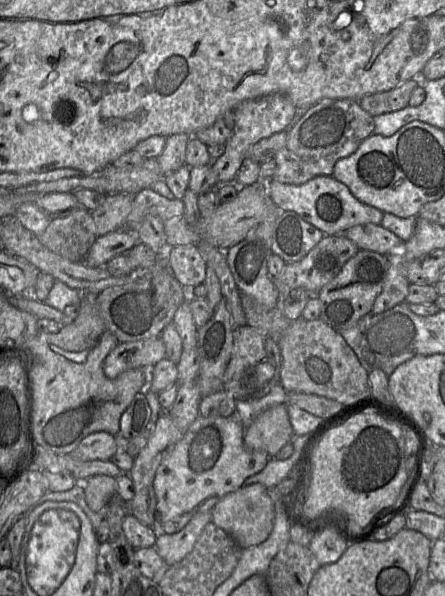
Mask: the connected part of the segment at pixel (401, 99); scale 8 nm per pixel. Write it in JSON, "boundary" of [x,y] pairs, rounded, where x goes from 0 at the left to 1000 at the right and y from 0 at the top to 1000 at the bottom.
{"boundary":[[[915,134],[881,151],[818,161],[804,173],[838,196],[894,186],[917,178],[921,161],[939,144],[939,136]]]}

